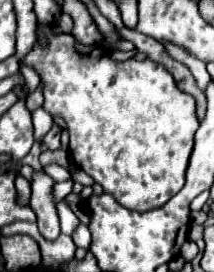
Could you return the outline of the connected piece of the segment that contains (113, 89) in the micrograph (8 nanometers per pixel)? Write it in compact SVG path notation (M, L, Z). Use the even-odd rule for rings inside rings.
M38 23L38 31L44 31L46 33L46 39L48 43L46 45L40 45L40 41L34 43L34 47L20 59L22 65L28 65L32 67L38 77L40 77L40 83L42 83L42 95L44 95L44 105L42 109L48 111L52 117L62 117L68 125L68 133L70 133L70 157L74 159L74 163L84 169L96 183L102 185L102 189L110 195L114 195L114 199L124 205L126 209L132 209L132 211L150 211L150 209L156 209L156 207L162 207L168 199L172 199L182 187L184 187L184 173L186 173L186 165L188 165L188 157L190 157L190 149L194 145L194 131L198 129L198 119L196 119L196 113L194 113L194 99L186 93L182 93L172 75L158 63L146 59L146 61L136 61L136 59L128 59L128 61L114 61L102 47L96 47L96 45L82 45L80 41L76 41L74 35L68 35L68 33L54 33L52 31L52 25L50 23Z

